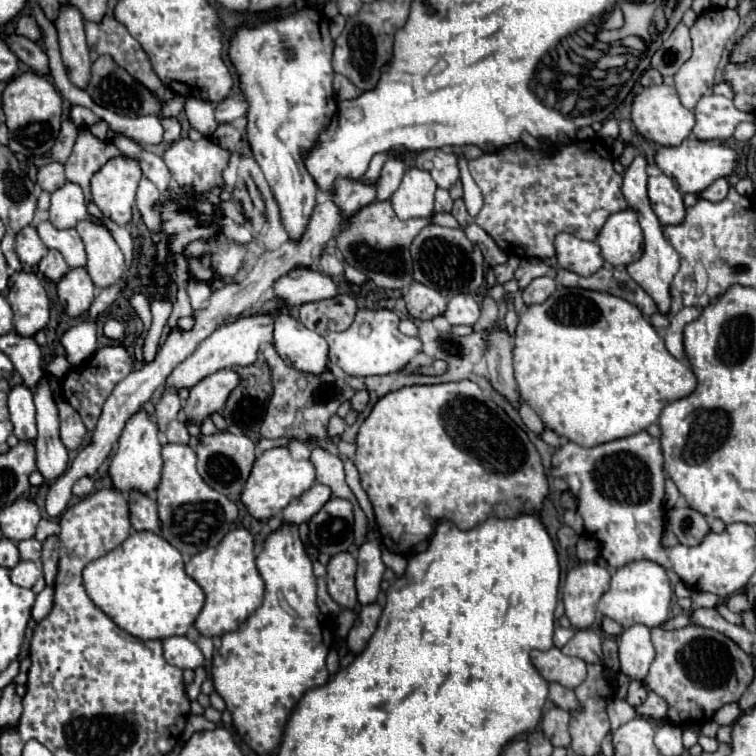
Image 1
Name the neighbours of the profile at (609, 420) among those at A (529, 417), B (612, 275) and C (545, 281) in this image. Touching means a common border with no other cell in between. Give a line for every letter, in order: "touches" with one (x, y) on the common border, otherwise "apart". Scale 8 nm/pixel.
A: touches (534, 411)
B: touches (635, 306)
C: touches (545, 299)

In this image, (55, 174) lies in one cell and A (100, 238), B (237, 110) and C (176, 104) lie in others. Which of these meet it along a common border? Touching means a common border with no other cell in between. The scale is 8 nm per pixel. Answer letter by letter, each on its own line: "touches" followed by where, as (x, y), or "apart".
A: apart
B: apart
C: apart

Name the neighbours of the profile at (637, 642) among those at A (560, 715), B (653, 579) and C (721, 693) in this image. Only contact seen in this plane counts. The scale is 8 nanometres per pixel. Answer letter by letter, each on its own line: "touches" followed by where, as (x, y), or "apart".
A: apart
B: touches (636, 624)
C: touches (655, 654)

